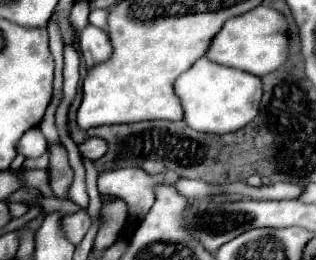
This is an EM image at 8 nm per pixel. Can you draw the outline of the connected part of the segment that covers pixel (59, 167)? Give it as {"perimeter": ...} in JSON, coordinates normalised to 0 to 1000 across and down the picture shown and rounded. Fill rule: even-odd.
{"perimeter":[[[158,558],[158,665],[165,665],[165,735],[184,765],[209,765],[209,735],[228,704],[228,642],[215,627],[215,596],[209,573],[190,558]]]}

